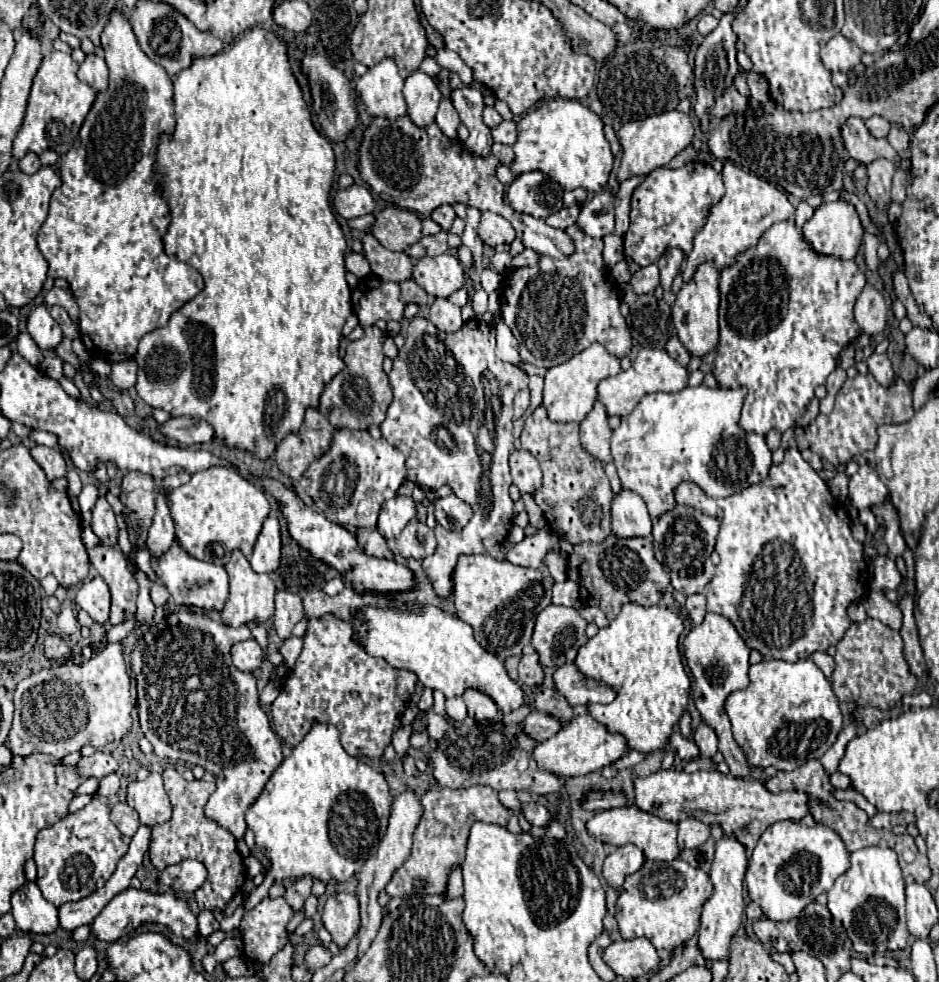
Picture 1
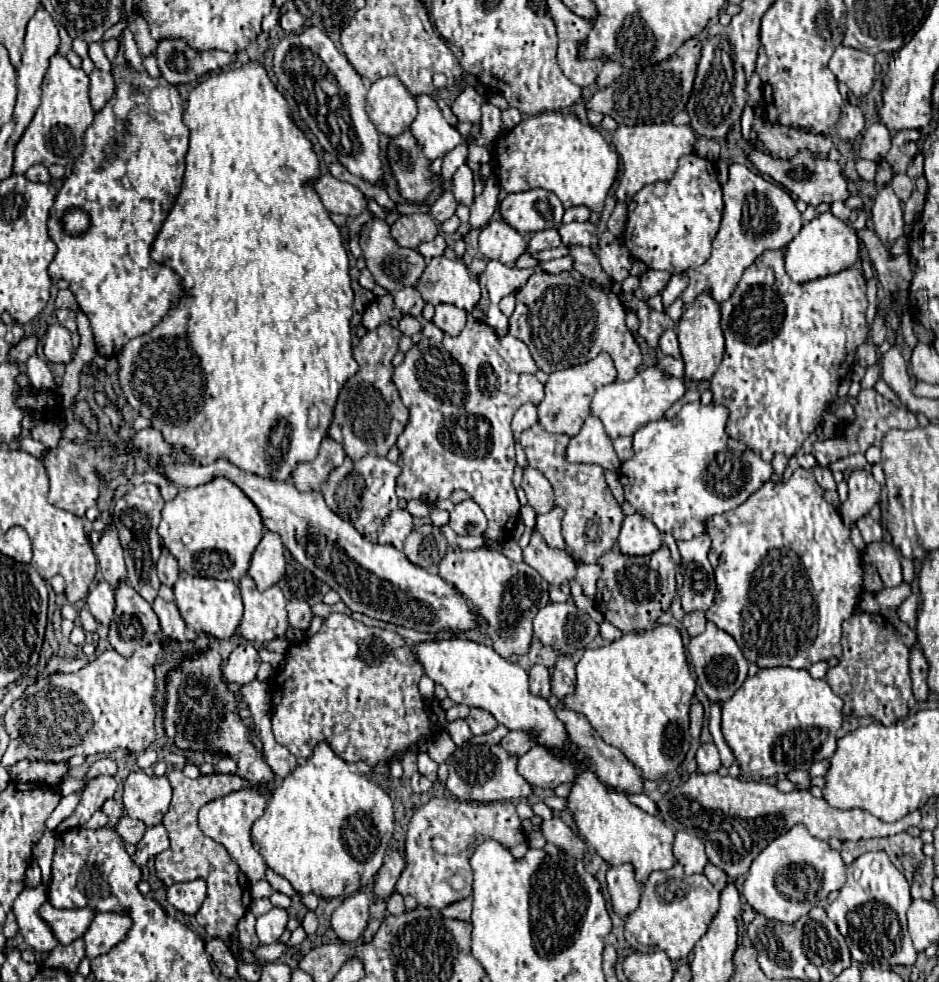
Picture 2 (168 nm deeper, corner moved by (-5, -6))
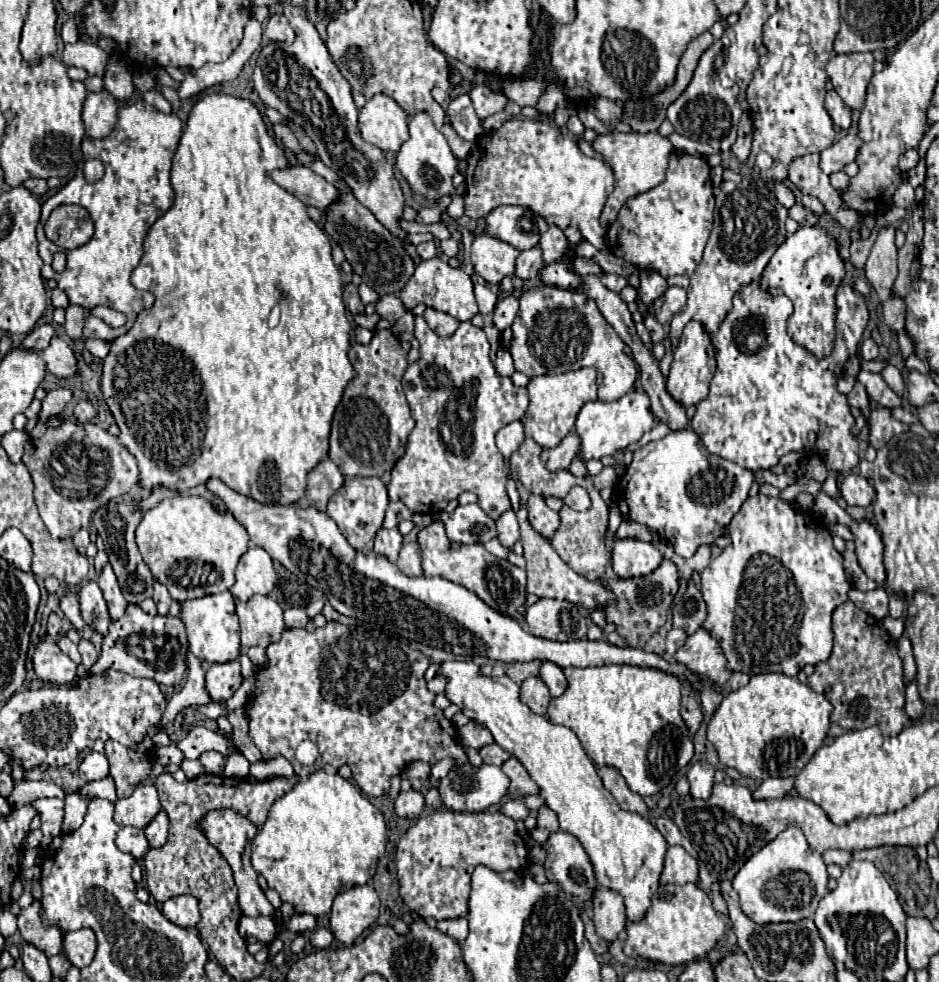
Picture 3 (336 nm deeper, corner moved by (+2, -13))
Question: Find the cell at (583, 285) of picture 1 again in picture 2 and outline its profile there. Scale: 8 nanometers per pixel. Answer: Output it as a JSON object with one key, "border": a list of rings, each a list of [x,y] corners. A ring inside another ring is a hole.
{"border":[[[537,272],[527,280],[527,284],[515,296],[517,296],[517,306],[513,316],[509,318],[509,332],[527,344],[539,370],[551,374],[555,370],[565,370],[575,364],[587,362],[595,358],[599,352],[607,352],[615,362],[617,380],[631,380],[637,374],[637,366],[641,366],[643,360],[641,350],[635,342],[635,336],[625,326],[625,308],[617,294],[579,284],[571,276],[571,272],[561,272],[557,276],[549,276],[547,272]]]}

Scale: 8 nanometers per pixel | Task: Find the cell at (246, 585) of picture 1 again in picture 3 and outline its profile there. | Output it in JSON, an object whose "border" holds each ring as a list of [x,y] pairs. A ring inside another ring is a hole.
{"border":[[[252,595],[248,601],[236,603],[236,613],[240,617],[242,647],[252,645],[268,647],[282,637],[286,629],[282,619],[282,607],[268,595]]]}

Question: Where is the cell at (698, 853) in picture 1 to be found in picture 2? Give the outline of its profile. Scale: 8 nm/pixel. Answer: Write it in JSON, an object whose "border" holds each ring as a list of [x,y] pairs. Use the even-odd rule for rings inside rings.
{"border":[[[709,862],[709,864],[705,866],[703,874],[709,878],[709,882],[711,882],[717,890],[723,890],[723,886],[725,886],[725,882],[727,882],[727,874],[725,874],[721,868],[717,868],[715,864]]]}

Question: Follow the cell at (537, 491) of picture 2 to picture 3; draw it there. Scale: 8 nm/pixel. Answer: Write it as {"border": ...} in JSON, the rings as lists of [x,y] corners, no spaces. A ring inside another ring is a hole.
{"border":[[[530,495],[528,499],[528,519],[530,525],[546,539],[550,539],[560,527],[560,515],[554,513],[538,495]]]}

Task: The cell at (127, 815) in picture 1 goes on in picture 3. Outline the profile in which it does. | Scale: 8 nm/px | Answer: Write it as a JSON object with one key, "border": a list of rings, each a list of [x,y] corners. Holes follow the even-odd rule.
{"border":[[[120,827],[118,837],[116,837],[116,845],[120,851],[130,853],[136,859],[142,859],[150,849],[144,829],[138,829],[138,827]]]}

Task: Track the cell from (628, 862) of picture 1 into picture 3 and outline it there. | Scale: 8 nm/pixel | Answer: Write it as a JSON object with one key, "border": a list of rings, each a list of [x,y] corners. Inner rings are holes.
{"border":[[[600,889],[596,891],[592,909],[594,909],[592,921],[596,927],[596,935],[606,943],[612,943],[618,937],[618,933],[624,931],[626,927],[622,897],[616,891]]]}

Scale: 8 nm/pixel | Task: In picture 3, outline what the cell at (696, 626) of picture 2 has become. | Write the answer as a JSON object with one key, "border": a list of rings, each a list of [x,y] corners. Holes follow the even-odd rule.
{"border":[[[670,629],[668,635],[666,635],[666,659],[670,659],[676,649],[680,649],[686,641],[686,633],[680,631],[680,629]]]}

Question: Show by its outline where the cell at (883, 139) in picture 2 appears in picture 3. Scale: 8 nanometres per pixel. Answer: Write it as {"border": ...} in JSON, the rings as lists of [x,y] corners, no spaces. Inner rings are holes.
{"border":[[[846,135],[838,143],[830,145],[824,153],[820,153],[820,167],[826,167],[826,173],[840,171],[846,163],[856,159],[856,153],[860,149],[860,139],[856,135]]]}

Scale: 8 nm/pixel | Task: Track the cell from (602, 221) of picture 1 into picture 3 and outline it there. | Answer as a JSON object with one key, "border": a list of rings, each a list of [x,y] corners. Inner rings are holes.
{"border":[[[550,225],[548,231],[540,237],[540,249],[542,249],[542,259],[544,263],[552,263],[558,261],[566,249],[568,249],[568,239],[564,237],[562,229],[558,229],[556,225]]]}

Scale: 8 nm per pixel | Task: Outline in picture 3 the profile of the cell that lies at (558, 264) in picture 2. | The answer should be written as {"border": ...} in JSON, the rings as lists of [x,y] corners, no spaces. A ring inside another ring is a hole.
{"border":[[[580,257],[574,261],[574,269],[582,275],[602,275],[602,269],[600,265],[594,261],[594,259],[586,259],[586,257]]]}

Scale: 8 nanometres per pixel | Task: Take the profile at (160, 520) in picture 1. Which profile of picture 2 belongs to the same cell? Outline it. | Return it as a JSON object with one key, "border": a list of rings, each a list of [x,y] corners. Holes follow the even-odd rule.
{"border":[[[163,548],[161,550],[161,556],[159,556],[159,562],[157,562],[157,574],[159,574],[159,580],[167,586],[173,586],[177,576],[179,576],[179,566],[177,566],[177,560],[175,556]]]}

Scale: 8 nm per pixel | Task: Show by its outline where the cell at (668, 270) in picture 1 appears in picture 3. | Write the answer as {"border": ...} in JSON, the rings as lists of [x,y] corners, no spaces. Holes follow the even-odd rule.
{"border":[[[670,287],[662,297],[652,303],[652,313],[658,323],[670,323],[672,315],[684,311],[686,305],[686,291],[682,287]]]}

